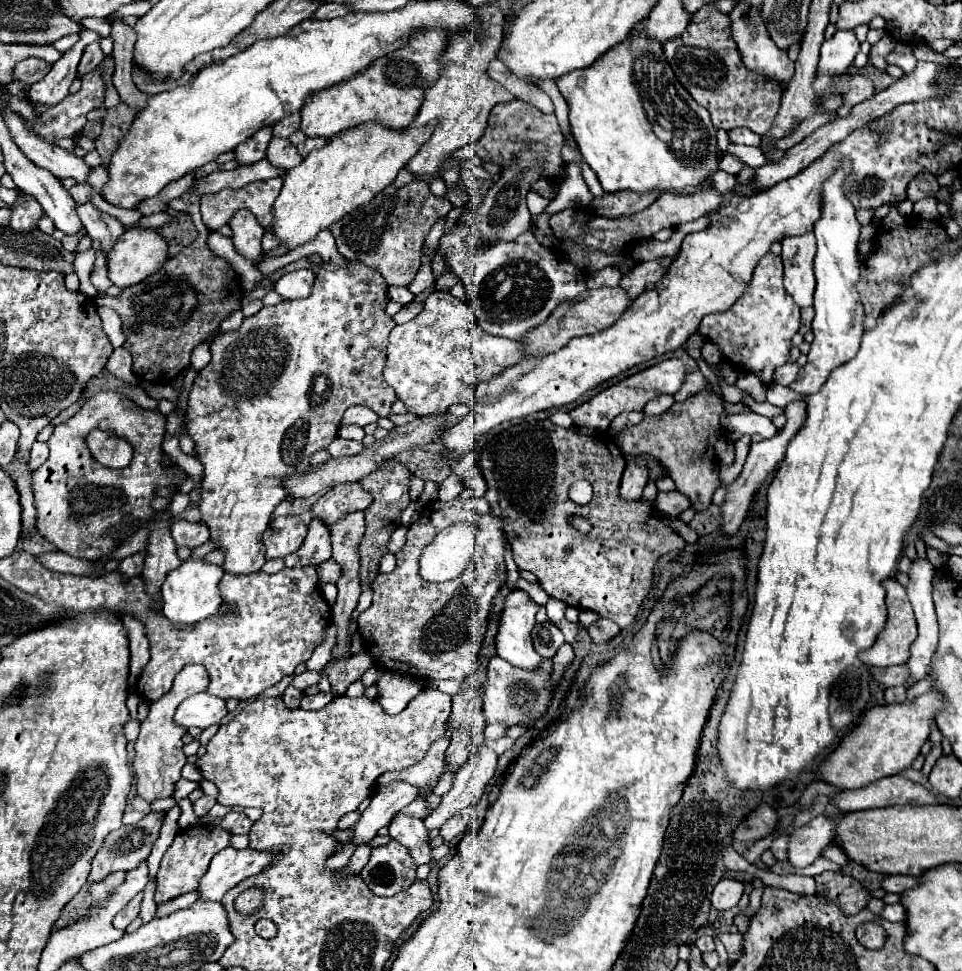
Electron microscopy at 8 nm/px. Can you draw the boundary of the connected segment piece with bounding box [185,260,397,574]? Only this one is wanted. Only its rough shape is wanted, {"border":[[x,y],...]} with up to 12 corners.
{"border":[[389,284],[215,338],[185,412],[223,570],[259,572],[283,476],[343,412],[389,416]]}

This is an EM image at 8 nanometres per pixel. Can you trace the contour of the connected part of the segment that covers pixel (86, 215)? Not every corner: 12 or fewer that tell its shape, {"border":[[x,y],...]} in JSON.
{"border":[[91,202],[79,204],[87,234],[109,254],[125,226],[97,210]]}

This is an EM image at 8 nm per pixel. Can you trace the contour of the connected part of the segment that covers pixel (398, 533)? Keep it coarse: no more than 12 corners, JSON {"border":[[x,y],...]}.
{"border":[[399,526],[391,540],[389,552],[397,554],[405,544],[407,528]]}

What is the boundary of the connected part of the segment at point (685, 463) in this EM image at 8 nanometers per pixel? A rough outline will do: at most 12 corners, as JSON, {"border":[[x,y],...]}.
{"border":[[705,388],[617,434],[655,456],[697,512],[721,486],[725,398]]}

